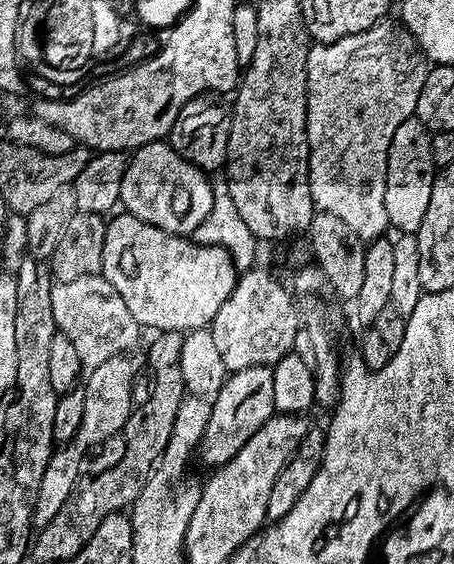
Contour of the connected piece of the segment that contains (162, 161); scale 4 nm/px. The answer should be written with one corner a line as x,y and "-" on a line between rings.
168,142
144,143
132,152
131,158
126,162
125,174
121,177
119,188
119,203
128,214
144,223
155,225
172,235
185,237
196,231
197,226
209,216
213,207
213,189
206,172
197,170
186,159
176,155

